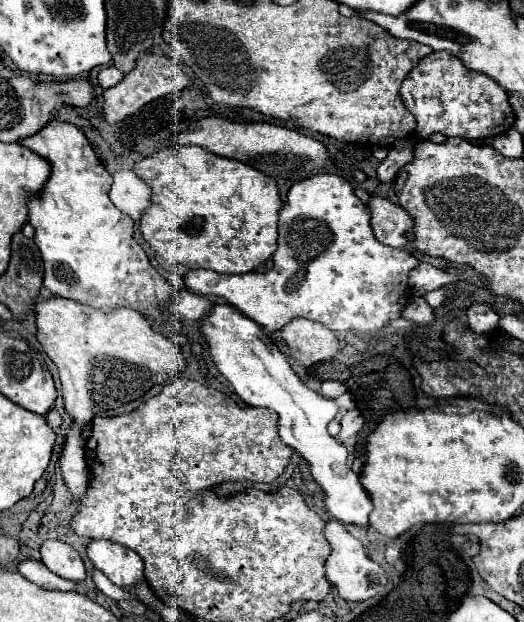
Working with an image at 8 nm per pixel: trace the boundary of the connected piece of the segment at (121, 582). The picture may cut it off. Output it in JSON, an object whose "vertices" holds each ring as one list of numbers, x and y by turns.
{"vertices":[[91,539,87,545,87,557,119,587,131,587,139,579,145,579,141,557,115,541]]}

